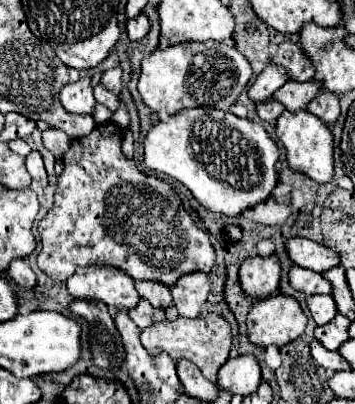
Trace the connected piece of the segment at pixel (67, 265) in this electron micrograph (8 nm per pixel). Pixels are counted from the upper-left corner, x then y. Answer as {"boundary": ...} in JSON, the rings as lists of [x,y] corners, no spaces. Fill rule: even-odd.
{"boundary":[[[113,122],[71,142],[53,208],[39,222],[39,236],[43,248],[37,266],[55,282],[65,282],[79,266],[115,266],[133,280],[155,280],[173,288],[189,272],[209,274],[215,262],[209,236],[195,226],[177,192],[159,178],[143,176],[133,160],[123,158],[121,132]],[[89,188],[95,190],[91,202]]]}

